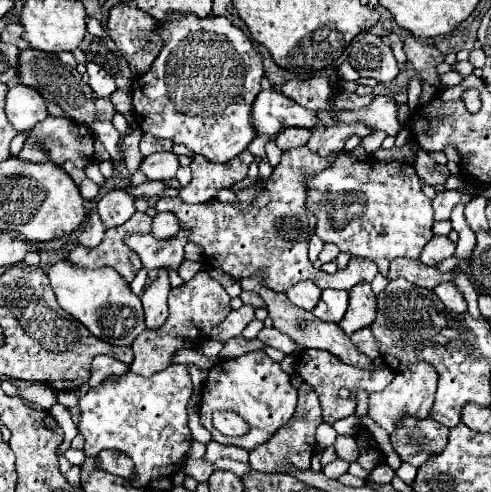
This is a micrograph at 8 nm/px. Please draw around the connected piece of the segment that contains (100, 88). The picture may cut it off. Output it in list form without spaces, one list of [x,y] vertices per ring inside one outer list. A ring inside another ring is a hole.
[[[87,62],[86,68],[89,73],[89,85],[97,97],[109,97],[117,89],[115,77],[111,73],[107,73],[101,65]]]

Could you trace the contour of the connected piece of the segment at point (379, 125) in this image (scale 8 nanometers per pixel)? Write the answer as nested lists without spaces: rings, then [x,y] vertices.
[[[377,95],[369,107],[357,111],[343,111],[341,119],[345,123],[363,121],[373,129],[383,129],[387,135],[397,135],[401,131],[401,123],[397,119],[397,101],[385,95]]]

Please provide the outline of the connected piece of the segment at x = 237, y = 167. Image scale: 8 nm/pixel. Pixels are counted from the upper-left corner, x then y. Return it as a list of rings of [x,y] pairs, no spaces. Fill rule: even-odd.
[[[195,155],[193,163],[191,163],[191,171],[193,171],[193,179],[191,183],[179,191],[179,197],[185,203],[205,203],[207,199],[215,197],[221,189],[229,189],[231,177],[235,175],[235,179],[243,179],[247,173],[249,163],[253,161],[251,157],[237,157],[239,161],[233,163],[211,163],[207,161],[203,155]]]

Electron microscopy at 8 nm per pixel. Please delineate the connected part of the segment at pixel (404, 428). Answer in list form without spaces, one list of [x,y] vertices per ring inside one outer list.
[[[431,417],[425,419],[403,419],[391,435],[391,445],[399,453],[401,461],[421,467],[427,459],[441,453],[447,445],[449,429],[435,423]]]

